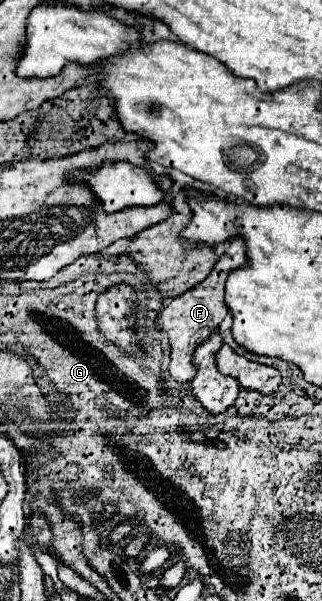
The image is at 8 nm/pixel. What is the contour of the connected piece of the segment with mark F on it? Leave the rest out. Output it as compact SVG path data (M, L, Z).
M234 238L234 242L230 242L230 246L224 250L224 254L220 256L220 260L216 262L216 268L212 268L212 272L206 276L204 282L200 282L198 286L194 286L190 292L170 300L168 306L164 306L156 318L156 328L160 328L162 332L166 332L168 340L170 340L170 366L168 372L176 382L192 382L196 368L192 364L192 356L194 350L206 342L206 338L210 338L210 334L220 326L220 322L226 318L228 308L224 304L224 282L228 278L228 274L234 268L240 268L246 264L246 246L242 238Z

